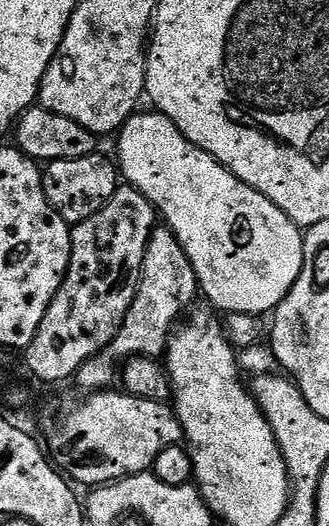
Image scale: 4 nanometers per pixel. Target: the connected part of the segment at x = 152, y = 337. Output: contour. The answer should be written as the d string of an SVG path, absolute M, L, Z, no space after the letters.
M167 226L154 227L147 242L135 302L131 302L131 310L127 310L123 326L104 350L83 362L75 377L75 384L89 388L85 390L109 390L118 383L119 365L123 361L132 356L164 357L175 329L194 307L192 304L196 296L199 296L197 275L191 266L191 258L187 258L183 246L179 244L179 238Z

